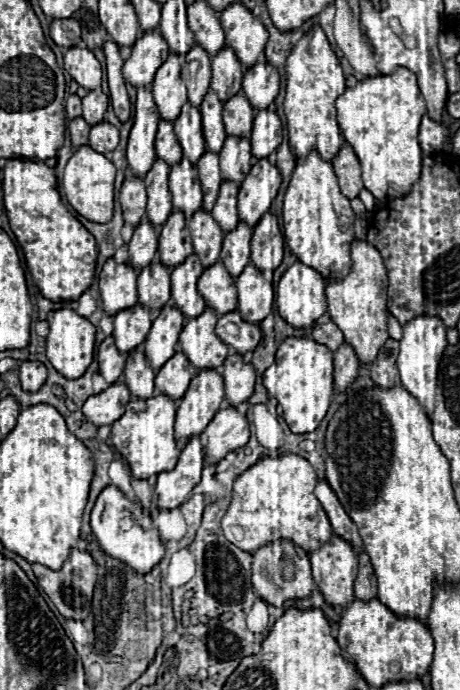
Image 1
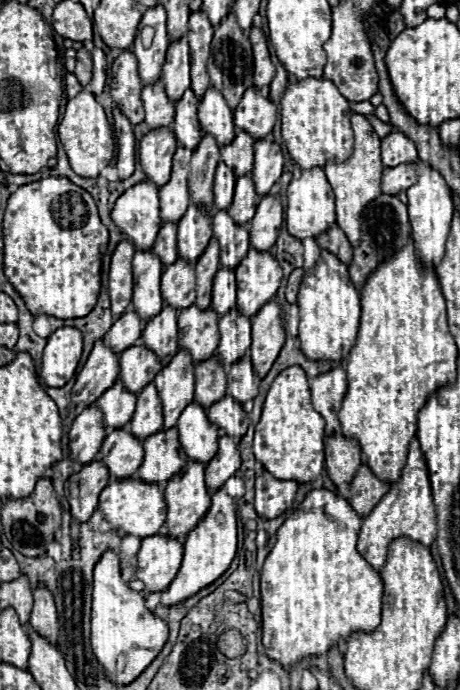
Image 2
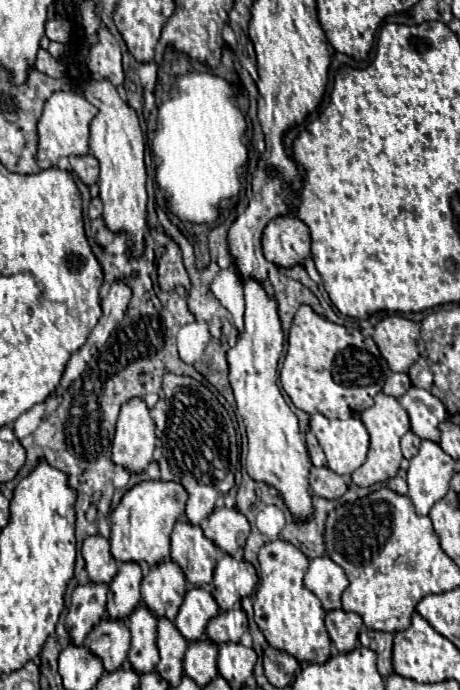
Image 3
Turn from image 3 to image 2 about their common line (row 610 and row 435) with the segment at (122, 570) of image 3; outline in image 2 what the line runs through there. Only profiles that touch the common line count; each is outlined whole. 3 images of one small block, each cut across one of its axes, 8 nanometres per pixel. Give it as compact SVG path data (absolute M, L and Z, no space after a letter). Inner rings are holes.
M126 430L110 432L104 446L98 452L98 460L108 468L112 480L132 478L140 468L142 458L144 458L142 442L136 440Z

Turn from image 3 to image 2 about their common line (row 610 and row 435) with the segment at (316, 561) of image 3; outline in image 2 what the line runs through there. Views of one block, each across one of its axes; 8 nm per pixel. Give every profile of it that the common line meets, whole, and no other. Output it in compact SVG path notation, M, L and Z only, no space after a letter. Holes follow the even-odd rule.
M342 366L334 368L326 374L318 374L318 378L310 380L312 404L326 420L326 436L336 434L340 430L338 410L340 410L340 402L346 394L346 388L348 388L348 380L346 380L346 372Z

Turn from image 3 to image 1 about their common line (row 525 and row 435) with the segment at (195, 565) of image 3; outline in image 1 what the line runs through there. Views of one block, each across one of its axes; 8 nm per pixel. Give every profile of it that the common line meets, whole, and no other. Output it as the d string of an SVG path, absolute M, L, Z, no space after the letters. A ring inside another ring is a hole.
M200 370L188 392L182 396L176 412L176 440L186 442L192 436L200 434L214 414L218 412L224 400L224 380L218 370Z

